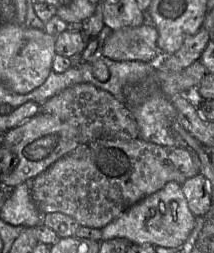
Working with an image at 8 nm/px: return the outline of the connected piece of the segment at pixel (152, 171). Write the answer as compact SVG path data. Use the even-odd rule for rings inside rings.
M141 138L128 141L98 139L82 144L28 183L32 198L42 214L61 212L74 218L81 226L102 230L103 227L127 209L143 198L159 191L167 183L183 184L188 179L169 160L170 149L172 148L148 142Z

